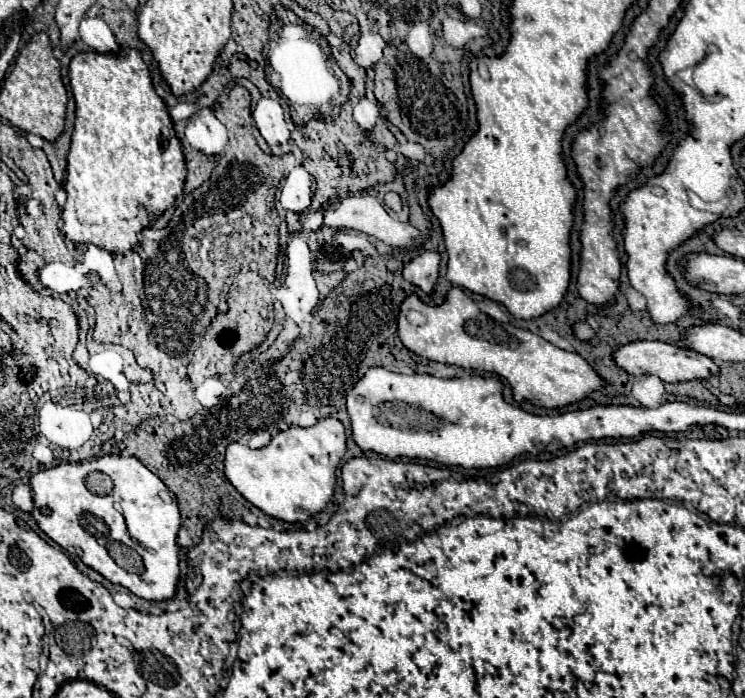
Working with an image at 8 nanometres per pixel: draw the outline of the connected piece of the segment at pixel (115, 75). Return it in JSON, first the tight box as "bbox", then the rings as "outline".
{"bbox":[62,50,186,256],"outline":[[[120,50],[118,54],[98,54],[98,52],[82,52],[78,56],[74,56],[74,60],[70,62],[70,86],[76,98],[76,124],[74,124],[74,134],[72,134],[72,146],[68,152],[68,174],[66,174],[66,182],[64,182],[64,190],[66,190],[66,206],[62,210],[62,232],[66,234],[68,240],[76,242],[76,244],[94,244],[114,256],[122,256],[134,248],[138,248],[140,240],[138,234],[150,226],[154,222],[154,218],[162,216],[166,208],[170,208],[178,196],[178,192],[182,192],[184,188],[184,180],[186,180],[186,160],[184,160],[184,152],[182,152],[182,144],[178,142],[178,136],[174,132],[172,120],[168,116],[168,110],[162,102],[162,98],[156,94],[154,86],[152,86],[152,78],[148,72],[148,66],[144,64],[144,60],[140,58],[140,54],[136,50]]]}

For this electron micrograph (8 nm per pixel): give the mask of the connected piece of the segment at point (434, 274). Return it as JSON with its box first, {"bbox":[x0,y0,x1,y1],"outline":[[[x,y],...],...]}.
{"bbox":[402,252,440,294],"outline":[[[424,252],[410,264],[406,264],[402,274],[410,284],[418,286],[426,294],[432,294],[438,280],[438,270],[440,270],[440,254]]]}

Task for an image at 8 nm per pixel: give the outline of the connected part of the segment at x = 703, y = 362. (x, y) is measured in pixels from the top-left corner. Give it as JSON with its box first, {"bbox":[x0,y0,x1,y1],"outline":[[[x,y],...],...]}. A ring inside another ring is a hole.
{"bbox":[614,342,720,382],"outline":[[[632,342],[622,346],[616,354],[614,354],[616,364],[626,370],[628,374],[634,376],[642,376],[642,374],[652,374],[658,376],[662,382],[686,382],[686,380],[704,380],[710,376],[716,376],[720,372],[718,364],[714,364],[712,358],[694,352],[690,348],[682,348],[676,344],[666,344],[666,342]]]}

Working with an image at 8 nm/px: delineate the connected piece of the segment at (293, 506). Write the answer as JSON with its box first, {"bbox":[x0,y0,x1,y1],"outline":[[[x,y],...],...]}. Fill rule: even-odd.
{"bbox":[226,418,346,522],"outline":[[[324,418],[312,428],[288,428],[260,450],[242,444],[226,448],[226,478],[266,516],[284,522],[306,522],[318,514],[334,494],[336,468],[346,452],[346,430],[340,420]]]}

